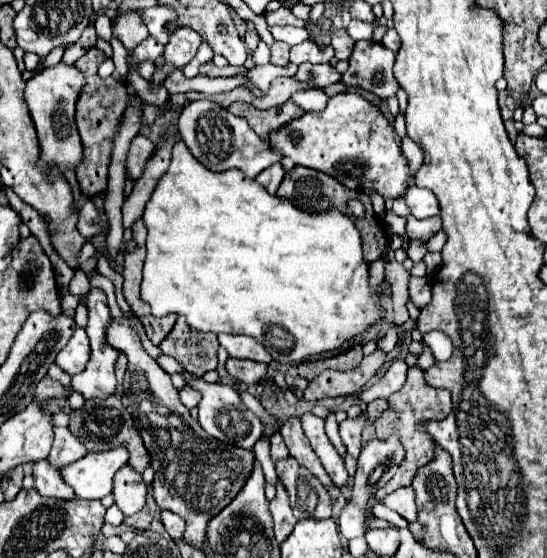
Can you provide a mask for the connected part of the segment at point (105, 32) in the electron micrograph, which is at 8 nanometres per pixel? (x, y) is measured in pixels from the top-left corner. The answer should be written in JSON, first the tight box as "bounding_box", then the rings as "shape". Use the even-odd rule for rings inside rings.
{"bounding_box":[95,16,111,40],"shape":[[[97,16],[95,20],[95,28],[97,28],[97,34],[103,38],[103,40],[111,40],[111,20],[105,18],[105,16]]]}

